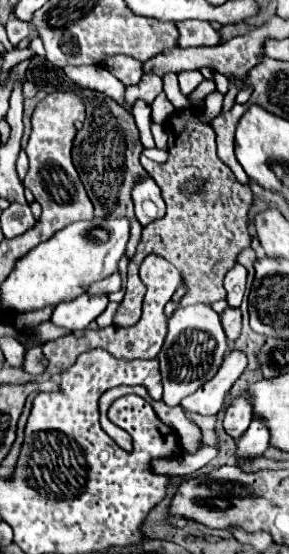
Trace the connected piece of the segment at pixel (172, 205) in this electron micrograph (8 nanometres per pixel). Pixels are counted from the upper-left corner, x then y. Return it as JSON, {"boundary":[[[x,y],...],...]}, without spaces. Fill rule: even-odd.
{"boundary":[[[183,108],[173,112],[167,122],[165,122],[165,130],[169,134],[169,158],[163,164],[157,164],[153,160],[143,158],[141,164],[145,168],[145,172],[159,184],[161,188],[161,196],[167,204],[167,214],[161,220],[155,220],[153,224],[143,228],[141,234],[141,242],[139,248],[135,252],[135,256],[129,262],[129,274],[127,274],[127,288],[125,288],[125,298],[119,304],[119,310],[115,314],[115,324],[117,326],[133,326],[139,316],[141,316],[141,306],[143,306],[146,287],[139,278],[139,264],[143,262],[143,258],[151,252],[159,254],[159,256],[169,256],[169,262],[181,272],[183,276],[183,284],[187,284],[187,302],[185,304],[199,304],[199,302],[217,302],[223,300],[227,296],[225,286],[223,286],[223,278],[227,274],[229,268],[233,268],[237,254],[243,248],[251,246],[251,234],[249,234],[249,210],[253,206],[253,194],[249,186],[243,186],[235,180],[233,172],[221,164],[221,160],[217,158],[217,150],[215,150],[215,132],[211,122],[203,122],[203,110],[201,108]],[[191,178],[199,178],[203,182],[201,192],[187,192],[185,184]]]}

